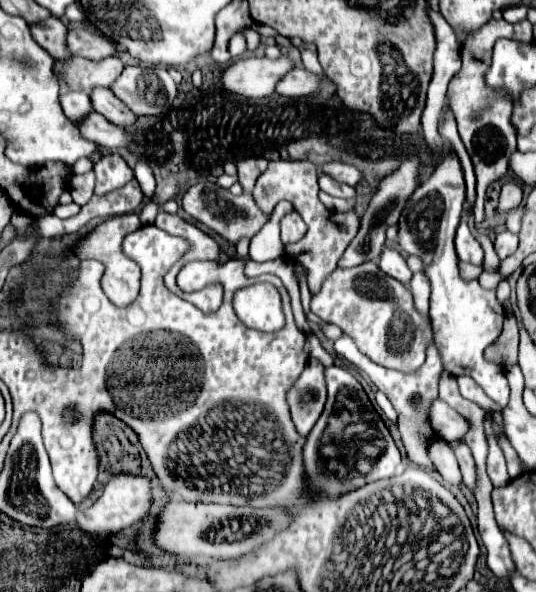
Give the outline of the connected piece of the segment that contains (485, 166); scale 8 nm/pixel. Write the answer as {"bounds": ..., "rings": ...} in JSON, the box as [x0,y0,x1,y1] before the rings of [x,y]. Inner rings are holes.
{"bounds":[450,66,516,222],"rings":[[[476,66],[460,68],[460,72],[450,82],[450,110],[456,116],[460,138],[472,158],[474,170],[476,170],[476,222],[484,218],[484,194],[488,184],[502,178],[508,170],[508,158],[516,150],[516,126],[512,124],[512,108],[508,96],[498,96],[494,90],[488,90],[484,86],[484,70],[478,70]]]}

